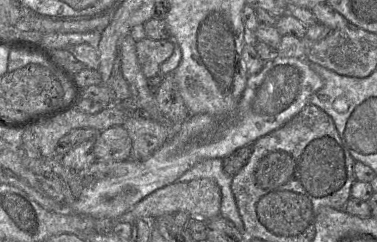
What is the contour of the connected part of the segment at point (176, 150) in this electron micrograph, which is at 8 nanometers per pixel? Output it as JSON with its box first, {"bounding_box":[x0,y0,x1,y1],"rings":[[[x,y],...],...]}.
{"bounding_box":[65,56,323,218],"rings":[[[276,56],[274,60],[265,63],[259,73],[248,76],[242,97],[233,113],[225,116],[214,116],[206,113],[190,115],[180,124],[178,132],[146,160],[116,162],[96,159],[88,168],[78,172],[81,174],[81,194],[71,205],[65,207],[69,212],[77,215],[94,218],[117,218],[152,192],[176,182],[198,162],[213,158],[223,159],[235,150],[253,145],[259,138],[282,127],[307,104],[310,104],[311,95],[323,85],[323,79],[311,69],[305,59]]]}

